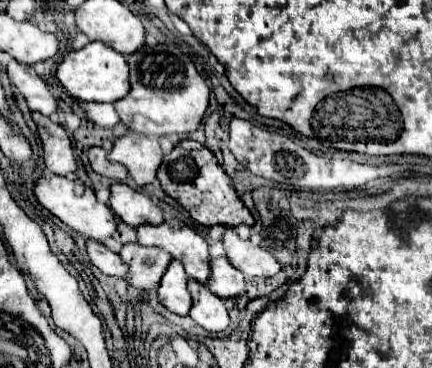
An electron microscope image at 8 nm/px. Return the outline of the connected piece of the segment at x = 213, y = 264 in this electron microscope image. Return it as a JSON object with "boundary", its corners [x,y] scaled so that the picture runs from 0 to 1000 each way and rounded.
{"boundary":[[[519,696],[514,701],[491,701],[486,707],[486,755],[481,755],[481,783],[509,810],[546,810],[560,799],[569,777],[569,750],[551,739]]]}

